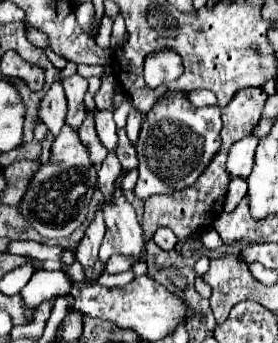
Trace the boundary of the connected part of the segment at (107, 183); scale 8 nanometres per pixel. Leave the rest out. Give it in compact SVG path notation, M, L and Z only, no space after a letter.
M108 153L108 157L104 159L104 163L98 169L98 189L104 195L104 199L114 199L114 191L116 191L116 179L122 173L122 165L118 163L116 153Z

